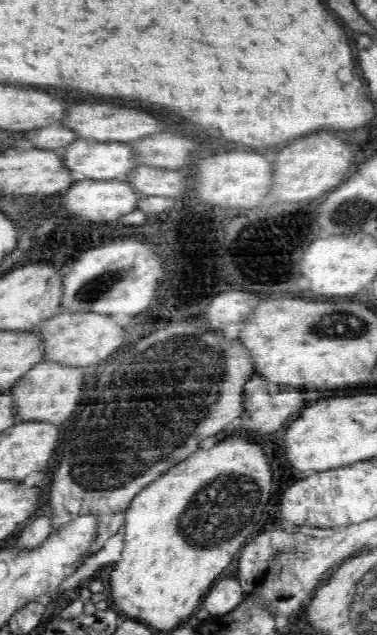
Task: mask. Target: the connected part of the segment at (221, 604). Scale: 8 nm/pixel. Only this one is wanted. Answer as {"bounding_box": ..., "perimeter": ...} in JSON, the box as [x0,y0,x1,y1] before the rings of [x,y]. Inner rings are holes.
{"bounding_box":[203,577,244,619],"perimeter":[[[223,577],[220,582],[212,585],[203,605],[211,616],[217,616],[220,619],[221,616],[239,607],[243,601],[244,589],[238,578]]]}

